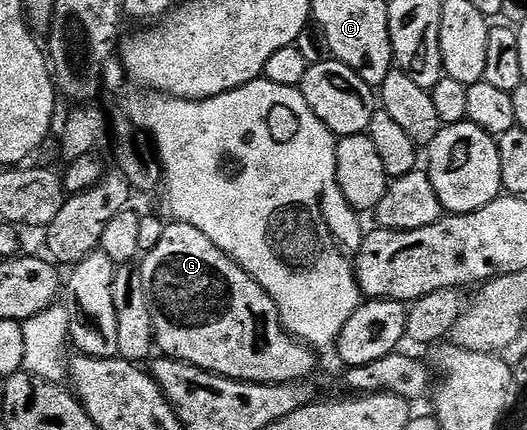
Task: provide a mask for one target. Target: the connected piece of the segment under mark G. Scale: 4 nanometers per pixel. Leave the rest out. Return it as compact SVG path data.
M173 221L165 225L162 232L162 240L158 240L158 248L147 251L143 255L142 261L138 266L140 279L142 280L142 292L146 296L146 308L150 308L150 320L152 321L152 332L154 342L157 347L160 346L165 355L170 358L177 358L179 362L188 362L191 366L197 366L199 370L208 370L211 374L220 374L223 378L232 378L236 382L252 382L262 386L274 386L276 384L286 384L287 382L302 381L311 379L316 373L316 358L311 349L305 346L303 342L292 337L284 329L280 322L280 314L276 310L274 300L255 280L233 258L227 258L223 252L212 241L210 236L202 236L198 228L194 228L185 222Z

